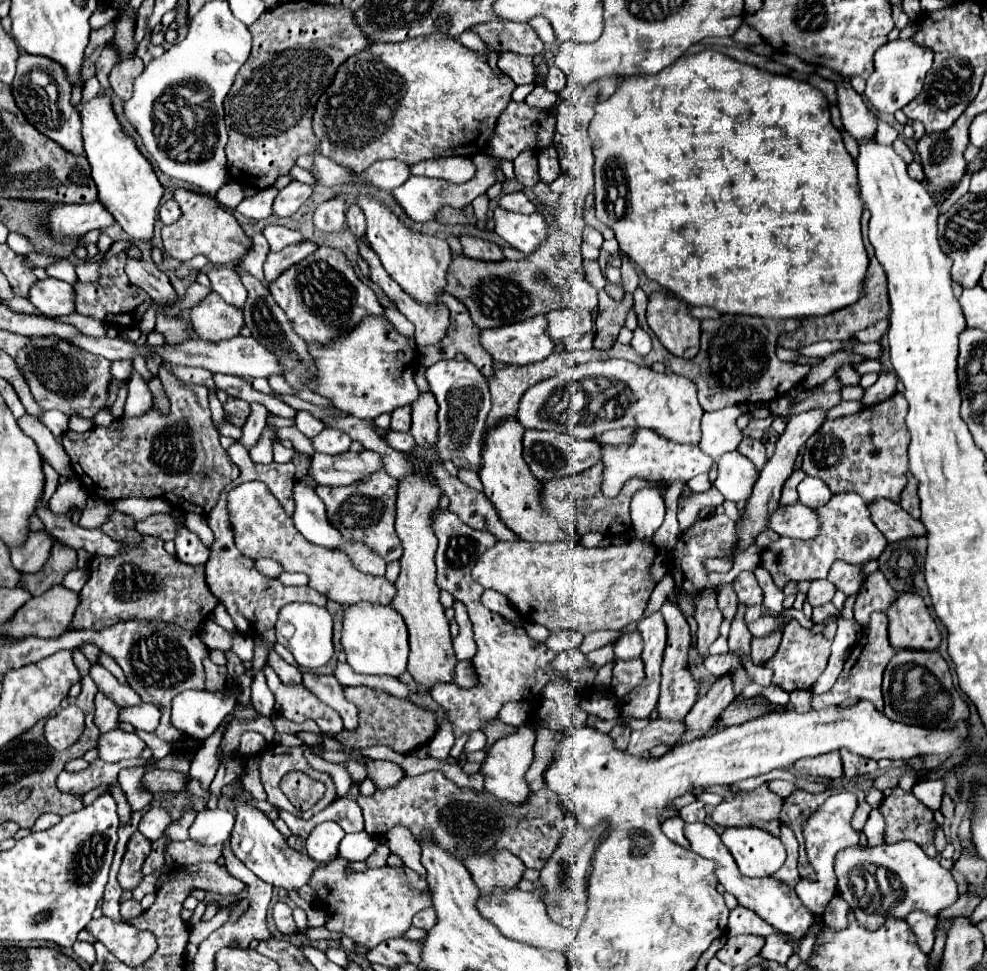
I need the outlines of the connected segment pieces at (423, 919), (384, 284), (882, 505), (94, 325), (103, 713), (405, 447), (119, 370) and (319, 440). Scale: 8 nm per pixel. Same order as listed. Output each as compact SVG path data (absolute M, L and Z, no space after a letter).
M424 909L424 911L416 913L416 917L412 919L412 925L420 927L424 931L430 931L436 925L436 913L434 913L434 909Z
M360 245L360 255L362 259L370 265L370 277L376 285L380 285L384 289L384 293L390 297L390 301L398 307L398 311L414 323L416 333L416 345L424 347L424 345L436 345L440 343L446 333L448 333L448 309L424 309L424 305L416 305L416 301L412 301L412 297L408 297L408 293L404 293L396 281L392 281L386 273L386 269L380 265L380 259L376 257L376 253L364 245Z
M874 499L868 503L872 523L884 533L888 541L898 541L910 535L926 533L922 521L910 517L898 503L886 499Z
M78 313L56 318L57 321L71 324L81 333L93 337L106 336L107 325L93 317L83 316Z
M97 692L95 696L95 725L98 725L100 733L118 729L118 725L120 725L120 719L118 719L120 709L122 707L112 705L112 699L108 699L104 693Z
M388 431L386 435L382 435L382 439L396 451L402 451L402 453L414 451L414 441L409 432Z
M128 359L112 361L112 365L110 365L110 373L112 373L112 377L114 377L114 379L124 381L124 379L128 379L128 377L130 377L130 373L132 373L132 363L130 363Z
M324 427L324 431L320 435L316 435L312 439L314 447L318 453L326 453L326 455L338 455L338 453L346 453L350 449L352 439L334 427Z

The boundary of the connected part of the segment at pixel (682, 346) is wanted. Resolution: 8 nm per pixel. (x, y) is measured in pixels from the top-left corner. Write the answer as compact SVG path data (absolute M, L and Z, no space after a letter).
M654 293L648 303L648 325L660 343L676 357L692 359L700 349L700 321L688 313L682 299Z

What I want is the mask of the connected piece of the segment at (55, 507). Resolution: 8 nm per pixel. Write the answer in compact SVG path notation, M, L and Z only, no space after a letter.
M78 479L64 481L62 485L58 485L54 497L50 499L50 511L64 513L64 515L70 515L76 509L82 511L86 505L86 499L88 499L88 493Z

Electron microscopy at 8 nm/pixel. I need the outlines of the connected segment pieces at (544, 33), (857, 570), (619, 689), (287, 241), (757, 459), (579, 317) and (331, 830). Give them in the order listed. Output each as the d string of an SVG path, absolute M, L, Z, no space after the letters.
M532 17L530 19L530 25L532 25L532 29L538 33L538 37L544 43L554 43L556 41L556 37L552 33L552 25L550 25L548 19L544 19L544 17Z
M836 561L836 565L832 565L828 581L832 581L836 585L836 589L840 589L846 595L856 595L864 583L866 575L862 573L862 567L858 565L848 565L844 561Z
M640 657L628 659L628 661L616 661L610 689L614 691L616 697L624 697L642 679L644 679L644 663Z
M268 225L262 235L268 239L270 243L270 251L280 251L288 245L294 245L296 241L304 241L304 237L298 233L298 231L292 231L292 229L286 229L282 225Z
M744 437L744 441L740 443L738 451L740 451L744 457L748 457L748 459L756 465L758 471L762 471L762 467L764 467L766 461L768 461L768 457L766 457L766 447L762 445L762 441L754 441L754 439L750 439L750 437Z
M556 309L548 315L548 335L552 341L564 341L572 333L586 333L594 327L594 319L590 311L584 309Z
M324 821L312 829L306 839L306 851L316 861L332 861L338 853L338 845L344 837L344 829L334 821Z

